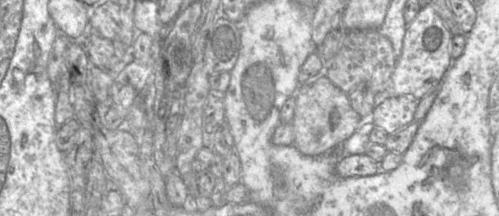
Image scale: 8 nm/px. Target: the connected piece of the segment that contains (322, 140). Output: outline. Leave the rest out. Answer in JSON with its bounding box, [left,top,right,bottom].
[292,74,361,157]

